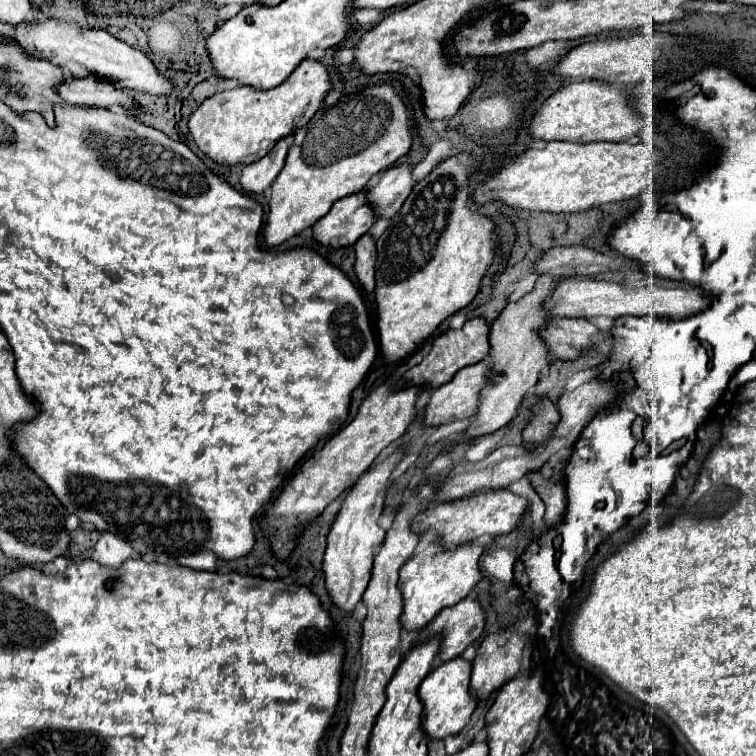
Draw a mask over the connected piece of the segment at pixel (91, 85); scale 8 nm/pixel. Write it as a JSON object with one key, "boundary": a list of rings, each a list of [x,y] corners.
{"boundary":[[[67,75],[59,87],[55,87],[55,93],[71,103],[71,105],[99,105],[105,109],[123,109],[133,107],[131,97],[127,97],[127,91],[113,89],[113,85],[105,79],[99,79],[97,75],[85,75],[81,79],[75,79],[73,75]]]}

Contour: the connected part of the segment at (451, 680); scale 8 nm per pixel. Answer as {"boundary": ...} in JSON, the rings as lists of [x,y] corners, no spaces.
{"boundary":[[[461,657],[439,665],[423,679],[417,695],[423,705],[421,727],[427,737],[445,739],[449,735],[461,733],[461,729],[469,723],[469,719],[475,711],[475,699],[469,693],[469,679],[471,679],[471,665],[469,665],[469,661],[463,661]]]}

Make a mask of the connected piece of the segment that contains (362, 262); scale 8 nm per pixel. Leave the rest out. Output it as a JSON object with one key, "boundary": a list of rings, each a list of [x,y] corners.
{"boundary":[[[363,235],[357,243],[355,243],[355,265],[353,271],[359,279],[359,283],[363,285],[363,289],[367,293],[373,291],[375,287],[375,243],[371,239],[371,235]]]}

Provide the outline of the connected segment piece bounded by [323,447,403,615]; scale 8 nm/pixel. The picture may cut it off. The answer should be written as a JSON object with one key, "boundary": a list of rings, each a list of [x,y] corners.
{"boundary":[[[397,447],[387,459],[383,459],[375,469],[367,471],[357,485],[349,491],[345,497],[345,503],[341,505],[341,511],[327,535],[327,551],[323,559],[323,571],[325,571],[325,587],[335,607],[351,615],[355,611],[355,605],[361,601],[367,583],[371,579],[371,567],[373,567],[373,545],[381,543],[385,537],[385,531],[377,525],[377,519],[383,511],[385,501],[385,489],[391,473],[403,459],[403,449]]]}

